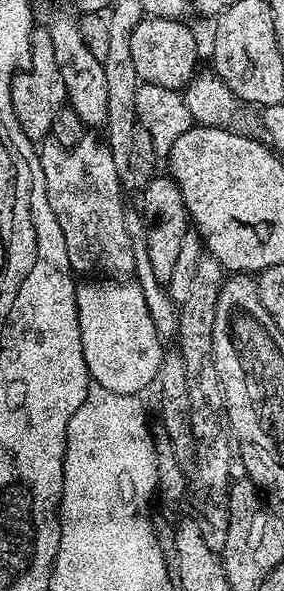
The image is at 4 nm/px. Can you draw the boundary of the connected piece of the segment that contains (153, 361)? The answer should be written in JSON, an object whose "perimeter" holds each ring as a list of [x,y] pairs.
{"perimeter":[[[93,278],[84,282],[87,283],[80,283],[76,287],[75,299],[88,377],[115,395],[140,395],[150,383],[152,385],[158,379],[165,353],[163,340],[149,314],[143,289],[136,281],[127,278]]]}

